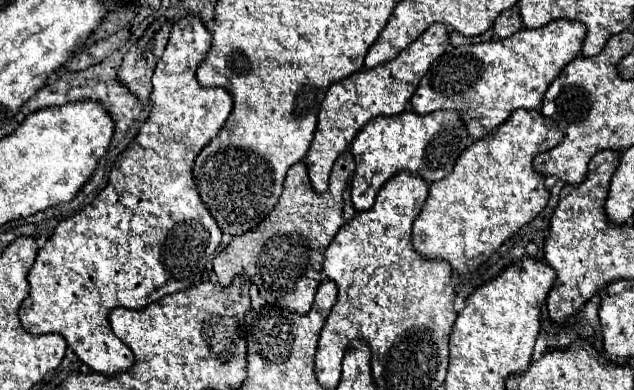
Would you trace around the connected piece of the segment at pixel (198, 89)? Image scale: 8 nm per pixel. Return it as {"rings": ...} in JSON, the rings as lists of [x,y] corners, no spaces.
{"rings":[[[186,16],[182,20],[178,20],[174,26],[172,26],[172,32],[170,32],[170,42],[162,54],[162,58],[158,60],[156,68],[154,68],[154,74],[152,74],[152,92],[150,92],[150,104],[152,104],[152,110],[150,110],[150,116],[146,118],[146,122],[140,126],[136,138],[132,140],[132,144],[120,154],[120,158],[116,160],[116,164],[112,166],[112,172],[110,172],[110,180],[108,180],[108,186],[92,200],[92,204],[88,204],[84,210],[80,210],[78,214],[62,220],[54,234],[48,238],[48,242],[44,244],[44,248],[40,248],[38,256],[36,256],[36,262],[34,266],[30,268],[28,272],[28,284],[30,284],[30,292],[26,296],[26,300],[22,302],[20,306],[20,322],[22,326],[30,332],[30,334],[50,334],[50,332],[56,332],[56,334],[62,334],[64,340],[68,342],[68,346],[76,352],[76,356],[88,364],[94,372],[100,372],[100,374],[116,374],[116,372],[126,372],[132,364],[134,364],[134,354],[132,350],[116,336],[112,334],[110,330],[110,322],[108,322],[108,314],[112,308],[144,308],[148,304],[152,304],[152,300],[160,300],[162,296],[166,294],[174,294],[178,290],[186,290],[190,286],[194,286],[196,282],[200,282],[202,278],[202,272],[206,270],[210,258],[216,254],[218,250],[218,244],[220,244],[220,238],[222,238],[222,232],[216,224],[216,220],[212,220],[212,214],[204,208],[204,202],[200,200],[200,194],[196,190],[196,184],[194,184],[194,176],[192,176],[192,166],[194,166],[194,160],[196,156],[200,154],[200,150],[212,140],[218,136],[218,132],[222,130],[224,122],[228,120],[230,112],[232,112],[232,94],[224,88],[204,88],[198,84],[196,80],[196,68],[198,68],[198,62],[206,56],[206,52],[210,50],[210,40],[212,40],[212,34],[206,30],[206,26],[202,24],[202,20],[198,16]]]}

